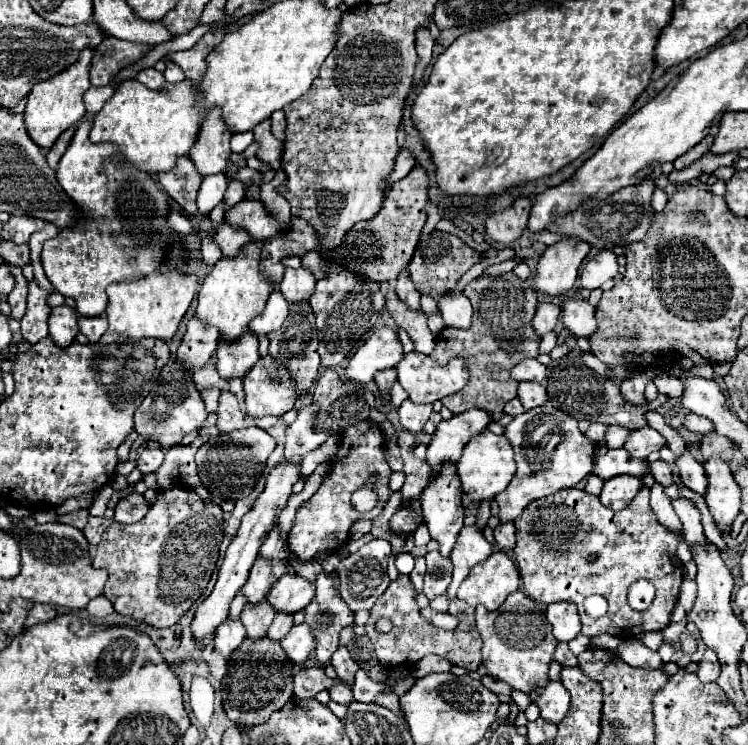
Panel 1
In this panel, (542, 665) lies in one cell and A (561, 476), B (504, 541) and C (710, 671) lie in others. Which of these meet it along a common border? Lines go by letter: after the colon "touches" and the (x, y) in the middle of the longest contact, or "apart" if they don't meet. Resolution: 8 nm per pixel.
A: apart
B: apart
C: apart

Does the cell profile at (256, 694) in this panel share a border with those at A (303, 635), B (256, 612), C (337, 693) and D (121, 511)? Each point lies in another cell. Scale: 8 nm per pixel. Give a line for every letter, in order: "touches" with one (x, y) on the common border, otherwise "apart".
A: touches (287, 653)
B: touches (256, 637)
C: apart
D: apart

